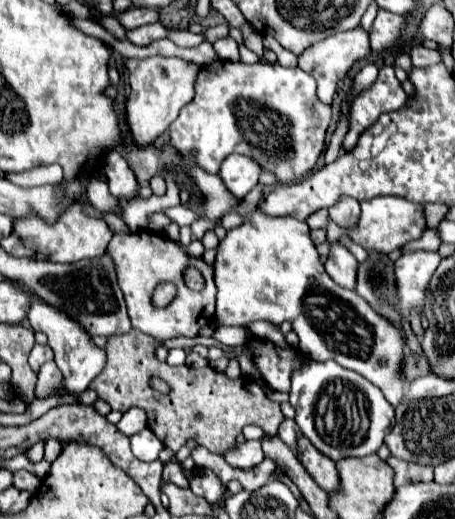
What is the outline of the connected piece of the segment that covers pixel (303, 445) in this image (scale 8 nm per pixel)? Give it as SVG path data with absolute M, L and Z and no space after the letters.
M299 435L297 445L299 445L299 461L307 469L307 473L315 479L315 483L323 487L327 493L339 491L339 471L335 463L327 459L327 455L319 455L319 451L315 451L315 447L311 447L311 443L303 439L303 435Z

